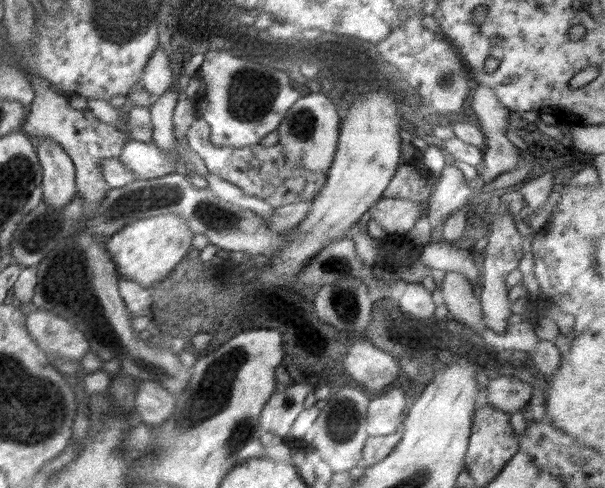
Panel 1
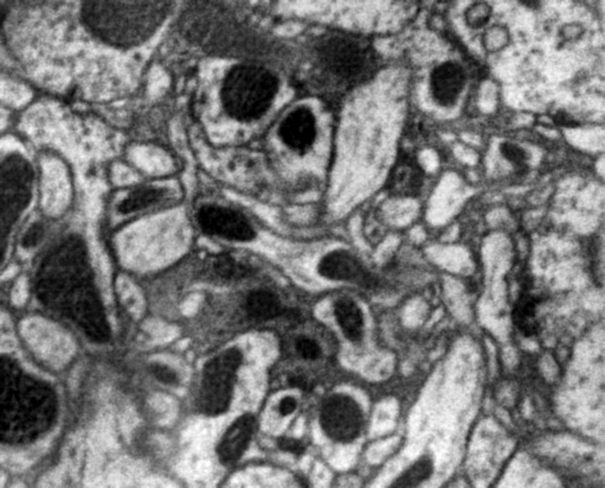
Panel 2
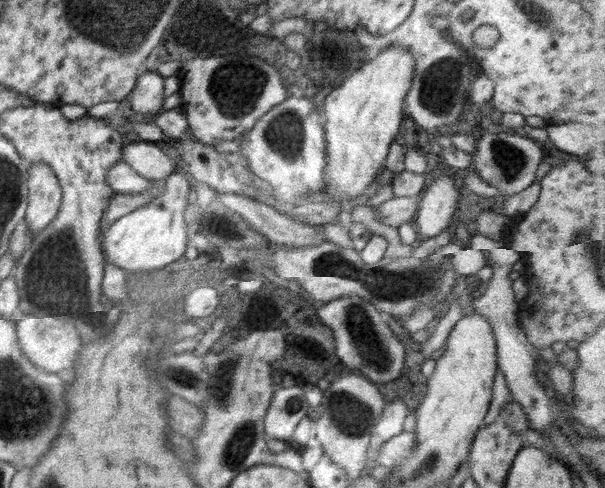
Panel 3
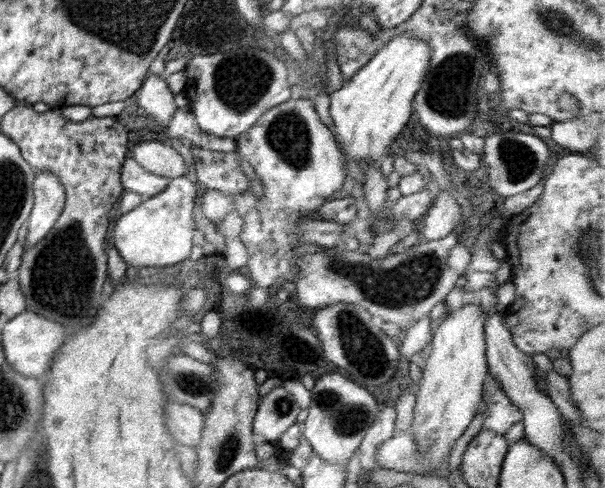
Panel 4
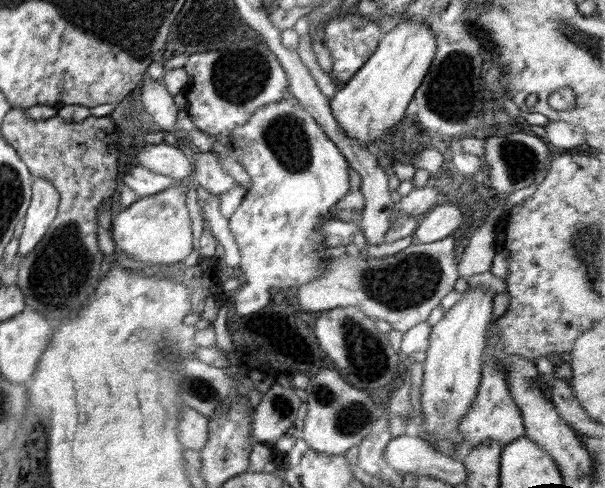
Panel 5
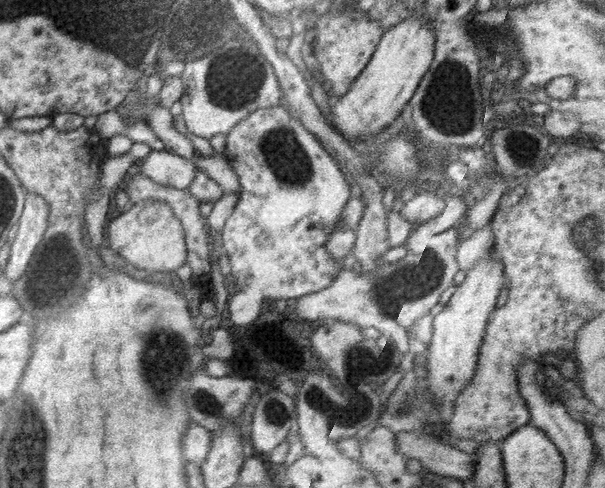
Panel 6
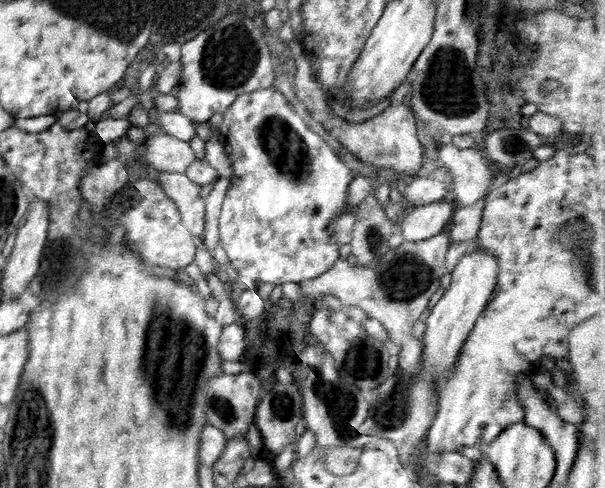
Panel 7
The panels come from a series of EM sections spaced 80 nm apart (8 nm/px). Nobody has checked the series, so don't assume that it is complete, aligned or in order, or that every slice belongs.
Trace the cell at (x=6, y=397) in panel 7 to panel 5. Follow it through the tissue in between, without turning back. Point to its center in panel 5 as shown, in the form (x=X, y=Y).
(x=18, y=343)

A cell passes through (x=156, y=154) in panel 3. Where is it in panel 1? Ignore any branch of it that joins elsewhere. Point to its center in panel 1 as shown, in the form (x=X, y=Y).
(x=147, y=161)

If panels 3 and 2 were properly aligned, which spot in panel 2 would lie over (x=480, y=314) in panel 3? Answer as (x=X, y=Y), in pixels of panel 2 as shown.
(x=472, y=315)

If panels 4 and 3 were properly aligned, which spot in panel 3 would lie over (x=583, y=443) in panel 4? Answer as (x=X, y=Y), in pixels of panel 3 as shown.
(x=591, y=442)

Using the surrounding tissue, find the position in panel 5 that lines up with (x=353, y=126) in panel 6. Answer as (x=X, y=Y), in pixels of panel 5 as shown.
(x=356, y=117)

